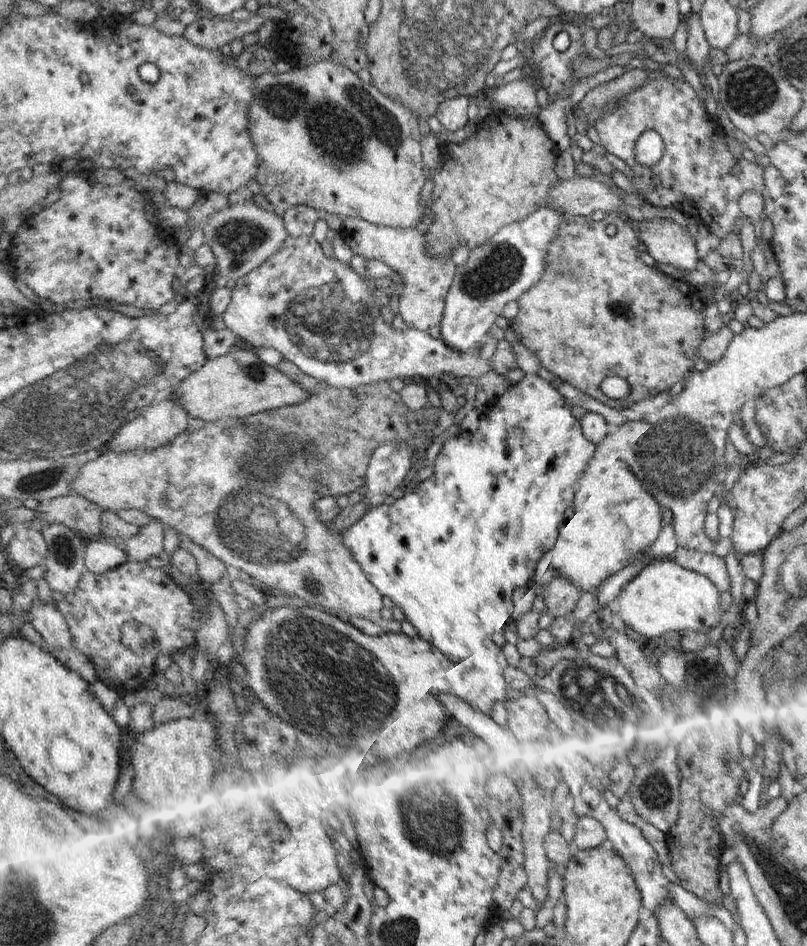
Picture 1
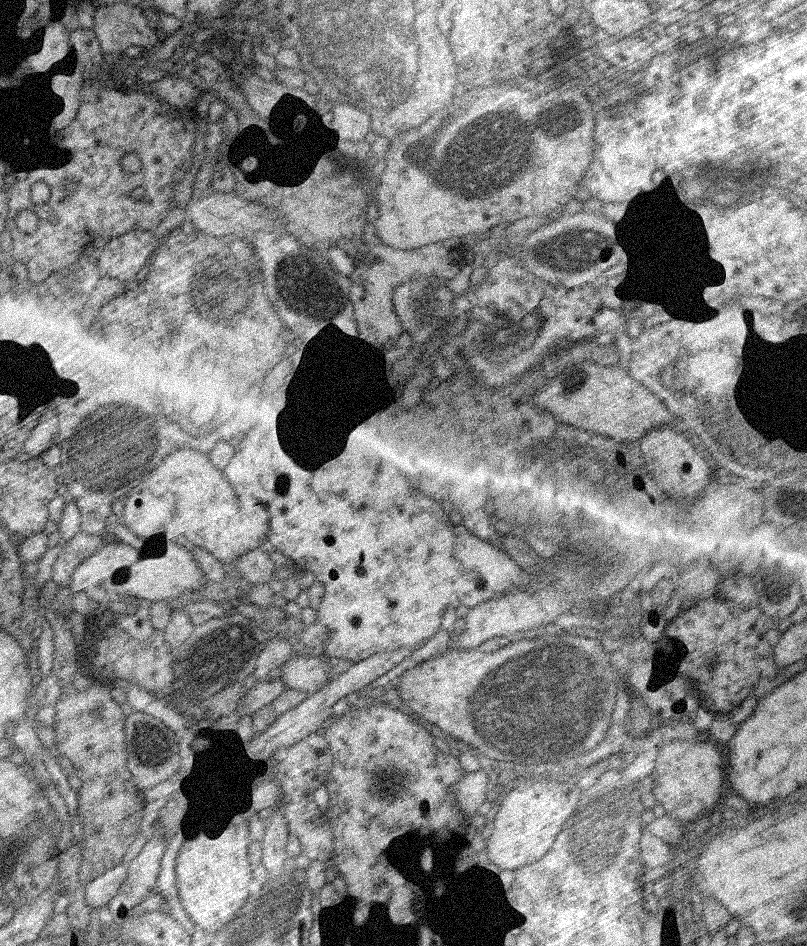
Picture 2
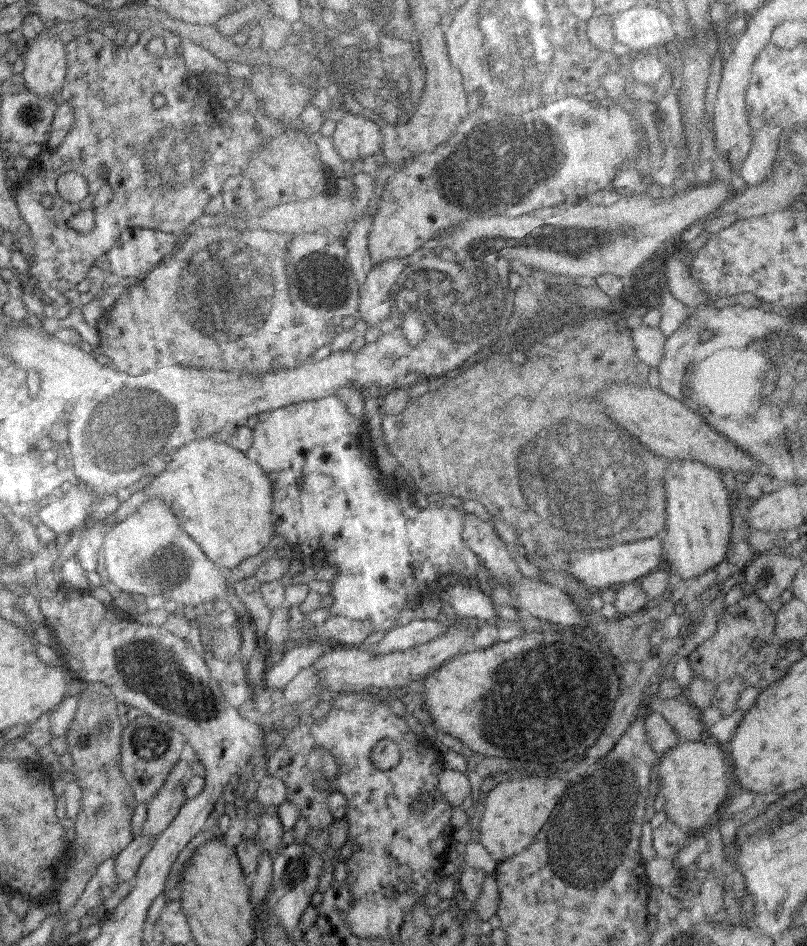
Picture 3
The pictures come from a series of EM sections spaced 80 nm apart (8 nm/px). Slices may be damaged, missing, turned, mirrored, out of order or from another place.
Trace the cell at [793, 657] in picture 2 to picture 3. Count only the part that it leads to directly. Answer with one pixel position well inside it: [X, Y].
[793, 623]

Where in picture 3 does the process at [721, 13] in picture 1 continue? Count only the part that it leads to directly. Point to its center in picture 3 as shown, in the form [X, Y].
[45, 59]

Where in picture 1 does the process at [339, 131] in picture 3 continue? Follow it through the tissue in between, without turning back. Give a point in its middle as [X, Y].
[453, 113]

